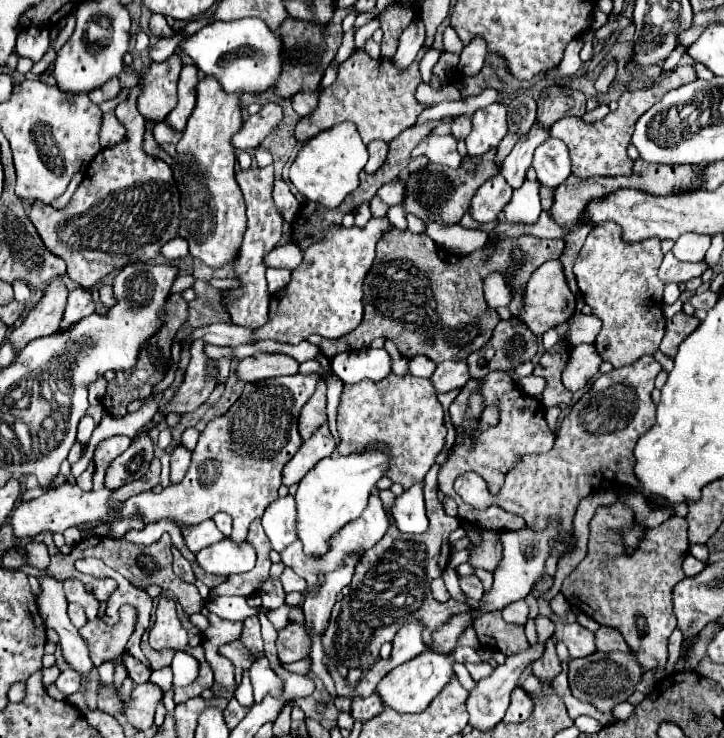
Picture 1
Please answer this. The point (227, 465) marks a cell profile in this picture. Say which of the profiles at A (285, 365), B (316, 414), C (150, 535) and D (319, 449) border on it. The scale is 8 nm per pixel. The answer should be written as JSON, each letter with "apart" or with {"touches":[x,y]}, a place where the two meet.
{"A":{"touches":[271,377]},"B":{"touches":[302,408]},"C":{"touches":[165,520]},"D":{"touches":[288,461]}}

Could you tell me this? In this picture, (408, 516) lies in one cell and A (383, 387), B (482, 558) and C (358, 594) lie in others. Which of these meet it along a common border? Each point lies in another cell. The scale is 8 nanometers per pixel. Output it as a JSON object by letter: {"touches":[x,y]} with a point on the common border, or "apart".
{"A":{"touches":[414,483]},"B":"apart","C":{"touches":[425,514]}}

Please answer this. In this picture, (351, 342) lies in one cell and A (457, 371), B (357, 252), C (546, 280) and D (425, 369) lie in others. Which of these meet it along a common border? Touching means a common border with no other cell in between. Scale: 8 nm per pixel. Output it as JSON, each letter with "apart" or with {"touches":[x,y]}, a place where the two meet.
{"A":{"touches":[450,360]},"B":{"touches":[362,298]},"C":{"touches":[538,267]},"D":{"touches":[425,356]}}

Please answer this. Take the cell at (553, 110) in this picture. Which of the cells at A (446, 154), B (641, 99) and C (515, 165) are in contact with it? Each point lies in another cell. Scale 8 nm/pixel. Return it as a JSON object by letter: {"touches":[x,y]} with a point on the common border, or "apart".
{"A":"apart","B":{"touches":[563,117]},"C":{"touches":[543,127]}}

